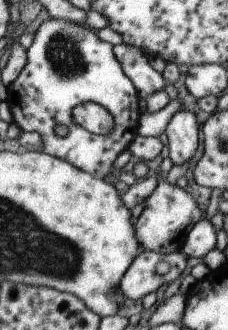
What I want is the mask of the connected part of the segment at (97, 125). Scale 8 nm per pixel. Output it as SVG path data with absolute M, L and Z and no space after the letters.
M93 102L77 104L72 110L72 116L77 126L91 134L105 136L113 128L111 114L103 106Z

